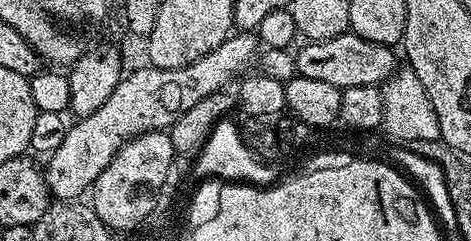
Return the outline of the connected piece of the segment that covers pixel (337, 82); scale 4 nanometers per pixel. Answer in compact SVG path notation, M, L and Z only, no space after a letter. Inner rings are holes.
M347 32L336 38L309 41L295 53L297 62L296 74L302 77L319 79L320 82L330 82L337 88L385 83L387 77L397 69L394 50L387 44L368 42L367 39Z

